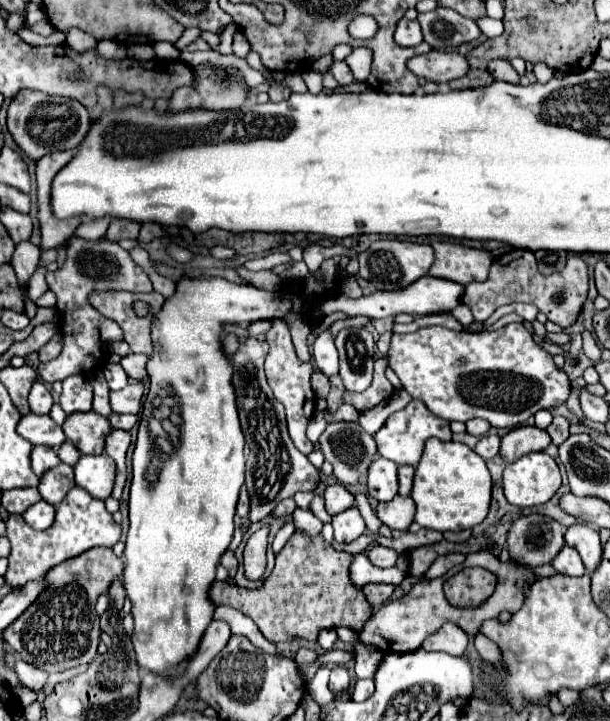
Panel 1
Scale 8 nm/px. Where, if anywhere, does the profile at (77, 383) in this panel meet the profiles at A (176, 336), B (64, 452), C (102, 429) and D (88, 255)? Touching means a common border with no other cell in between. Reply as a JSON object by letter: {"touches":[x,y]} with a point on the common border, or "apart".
{"A":"apart","B":"apart","C":{"touches":[79,411]},"D":{"touches":[75,373]}}

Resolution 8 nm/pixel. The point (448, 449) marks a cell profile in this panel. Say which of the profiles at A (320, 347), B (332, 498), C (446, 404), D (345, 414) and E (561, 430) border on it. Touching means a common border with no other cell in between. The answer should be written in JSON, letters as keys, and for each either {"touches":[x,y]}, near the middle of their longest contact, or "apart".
{"A":"apart","B":"apart","C":"apart","D":"apart","E":"apart"}

